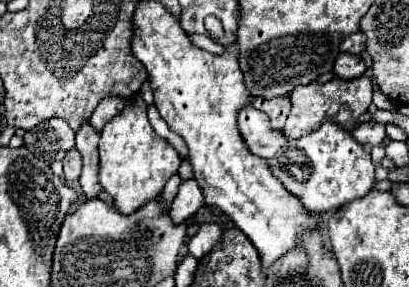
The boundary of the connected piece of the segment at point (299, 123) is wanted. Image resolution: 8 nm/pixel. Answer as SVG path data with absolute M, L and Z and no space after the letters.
M359 76L359 78L353 78L353 80L333 78L327 84L297 86L291 92L293 110L291 110L291 114L289 114L287 122L285 122L285 134L289 138L301 138L301 136L307 136L307 134L319 130L319 126L323 122L335 122L343 130L351 132L355 128L359 116L369 110L371 96L373 96L373 86L371 86L369 76Z

